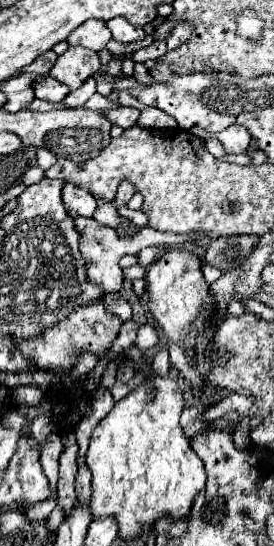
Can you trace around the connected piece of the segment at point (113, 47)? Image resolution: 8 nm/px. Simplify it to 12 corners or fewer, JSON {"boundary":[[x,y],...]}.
{"boundary":[[152,35],[143,40],[121,44],[111,39],[106,49],[112,55],[132,54],[149,46]]}

